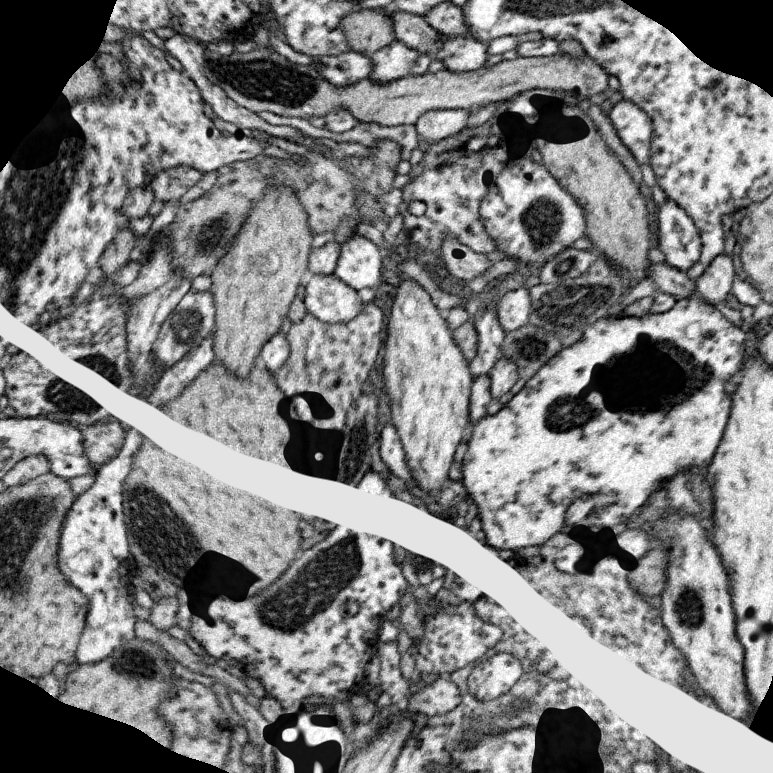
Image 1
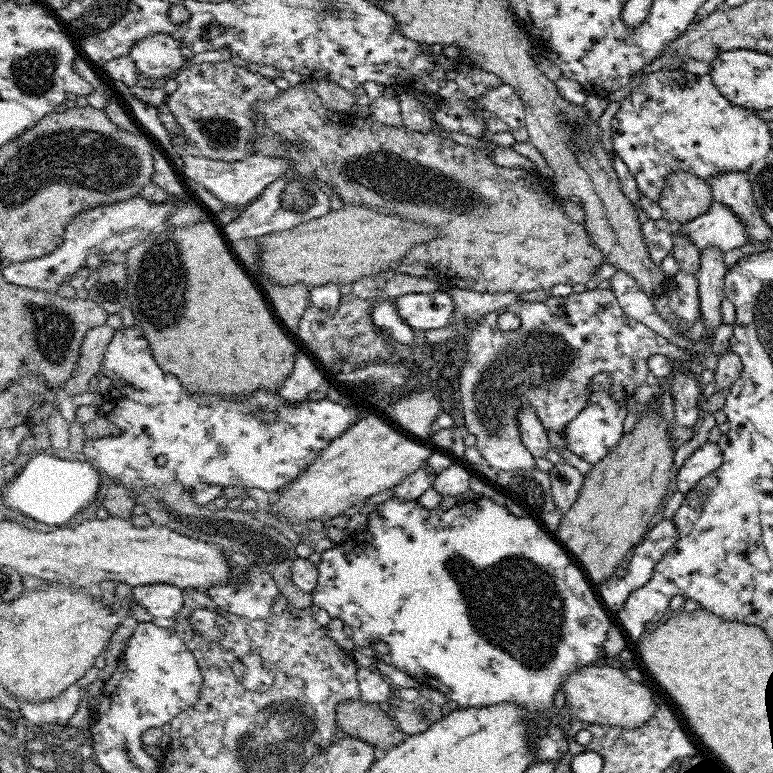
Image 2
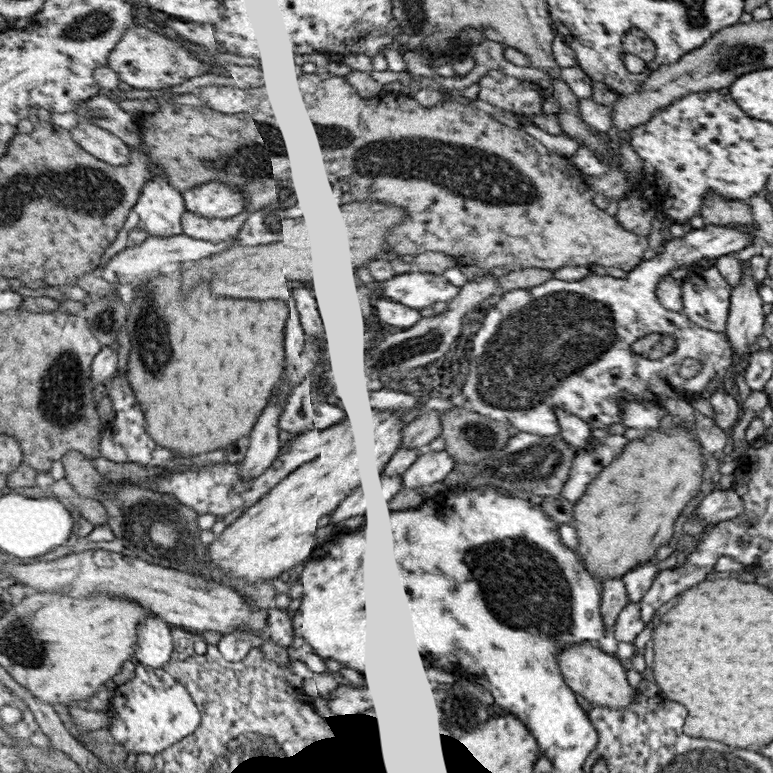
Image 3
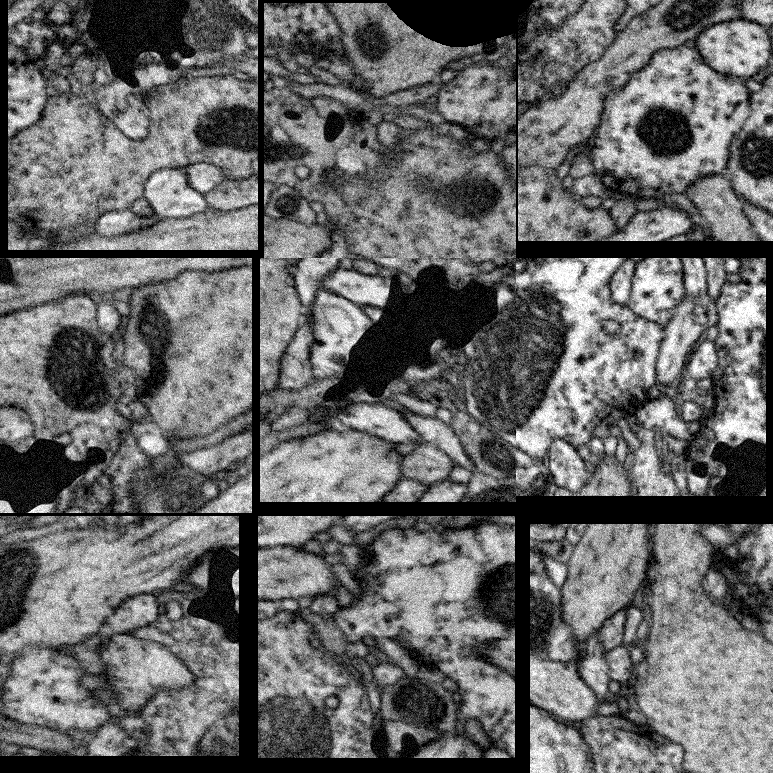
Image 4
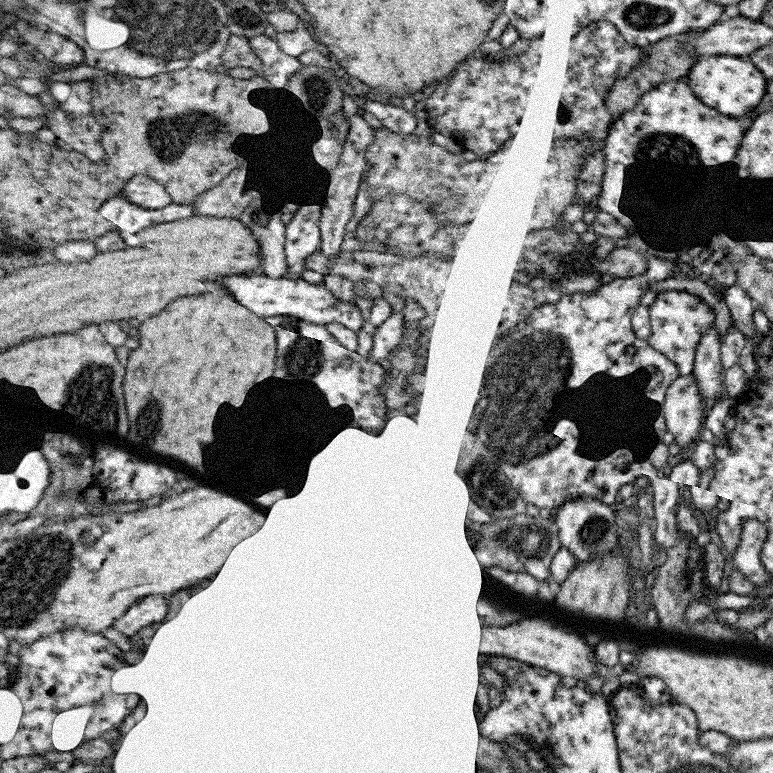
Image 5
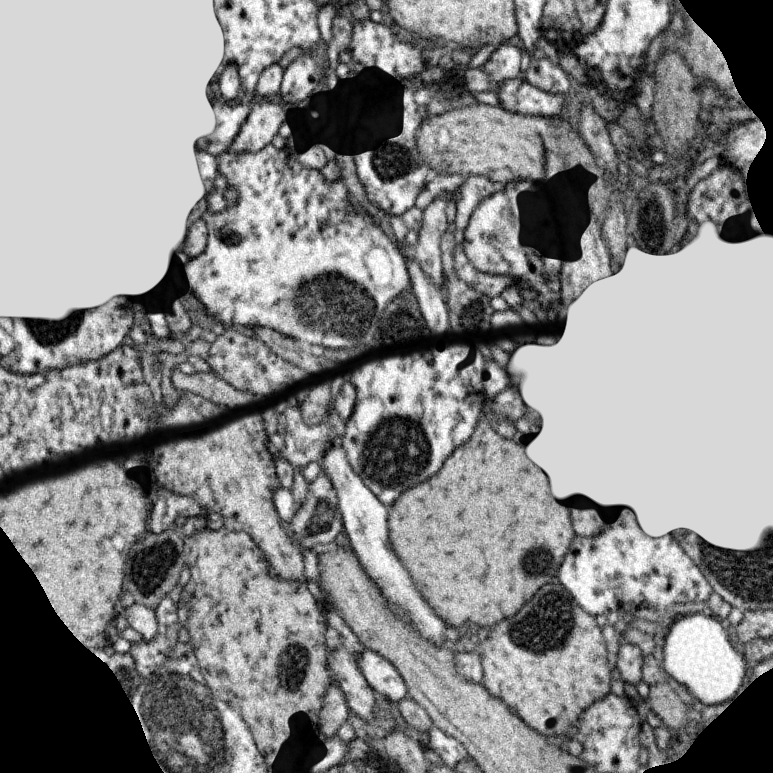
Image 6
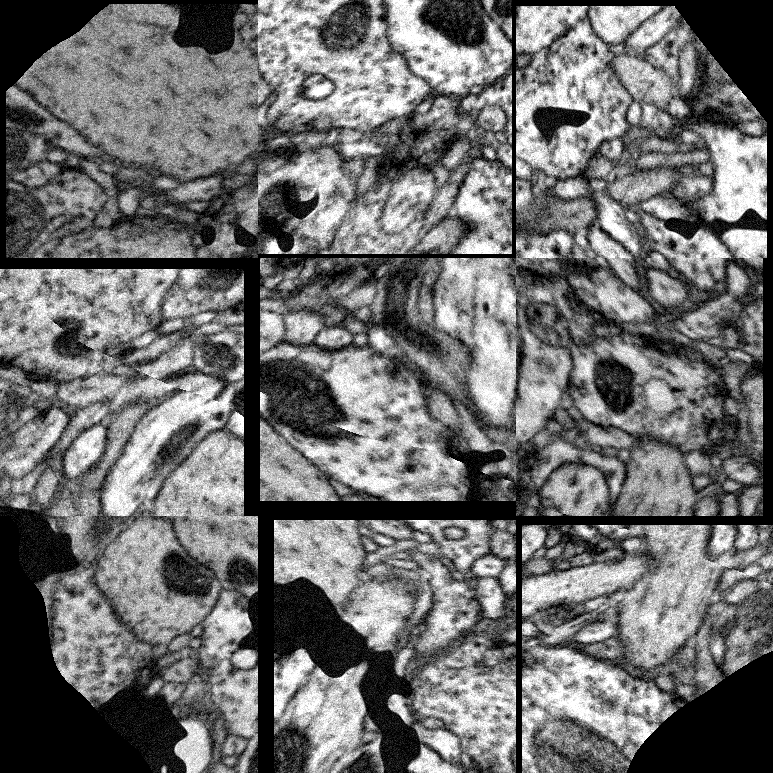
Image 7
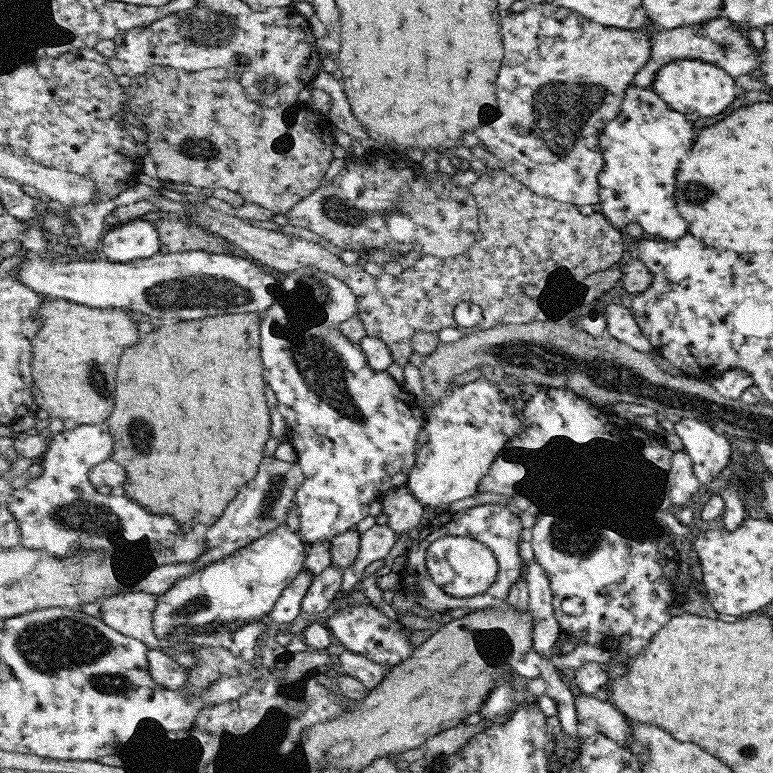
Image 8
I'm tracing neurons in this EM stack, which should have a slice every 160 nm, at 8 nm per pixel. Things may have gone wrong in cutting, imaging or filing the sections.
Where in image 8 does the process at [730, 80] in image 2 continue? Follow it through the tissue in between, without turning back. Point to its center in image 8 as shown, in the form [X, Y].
[701, 90]

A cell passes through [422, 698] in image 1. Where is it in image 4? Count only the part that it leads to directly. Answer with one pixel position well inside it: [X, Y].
[142, 610]

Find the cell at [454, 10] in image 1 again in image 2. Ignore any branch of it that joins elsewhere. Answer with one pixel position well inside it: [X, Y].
[710, 274]

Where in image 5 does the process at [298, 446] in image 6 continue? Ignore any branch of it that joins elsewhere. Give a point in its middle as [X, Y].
[339, 202]

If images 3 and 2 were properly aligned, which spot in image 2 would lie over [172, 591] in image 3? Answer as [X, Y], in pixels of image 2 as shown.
[189, 555]

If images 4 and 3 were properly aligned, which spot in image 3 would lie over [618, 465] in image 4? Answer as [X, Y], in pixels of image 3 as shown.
[661, 466]

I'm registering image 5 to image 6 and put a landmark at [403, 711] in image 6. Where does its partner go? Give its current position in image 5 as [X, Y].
[99, 234]

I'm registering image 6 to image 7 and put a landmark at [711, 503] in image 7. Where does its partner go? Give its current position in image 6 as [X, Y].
[540, 102]

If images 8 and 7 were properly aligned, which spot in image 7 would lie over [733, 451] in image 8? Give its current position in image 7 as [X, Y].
[651, 233]

